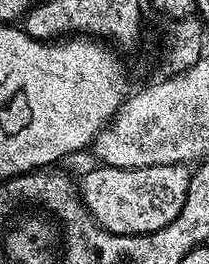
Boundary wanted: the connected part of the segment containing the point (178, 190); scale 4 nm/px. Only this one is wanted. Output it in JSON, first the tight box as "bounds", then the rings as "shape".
{"bounds":[79,165,189,235],"shape":[[[155,165],[154,167],[101,167],[80,176],[79,194],[93,219],[112,235],[149,235],[163,229],[179,217],[187,201],[189,175],[181,167]]]}

